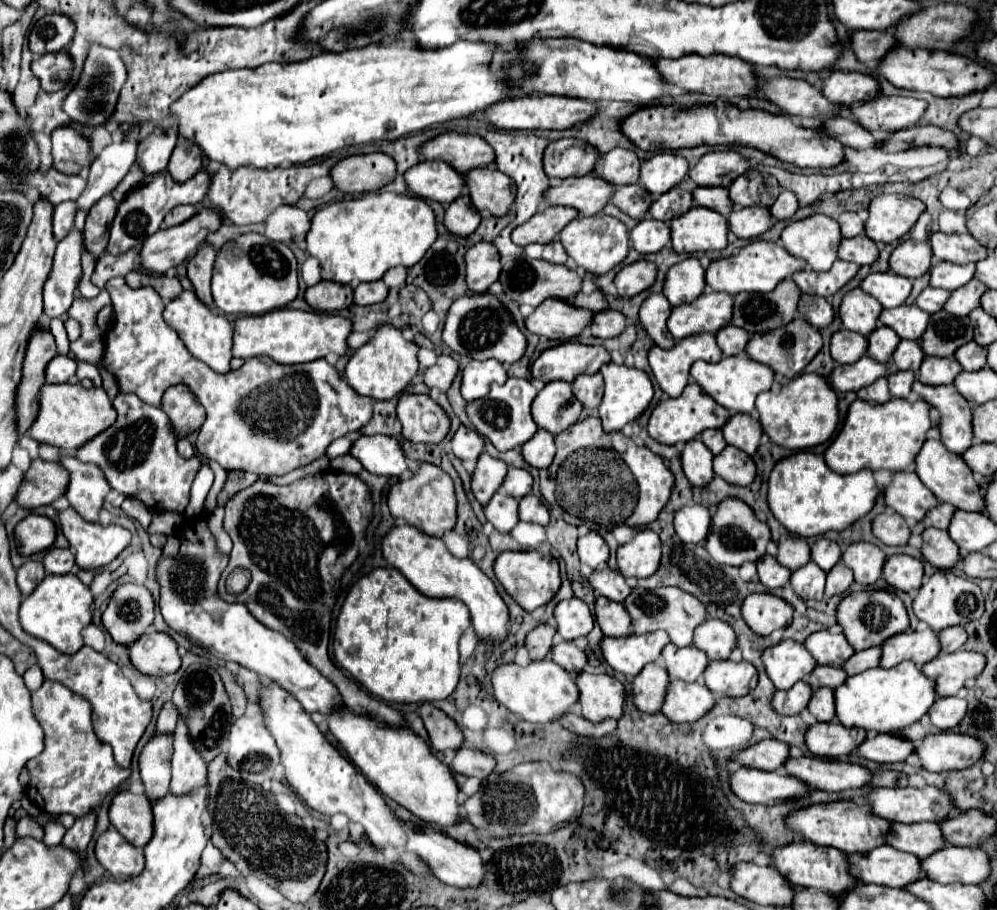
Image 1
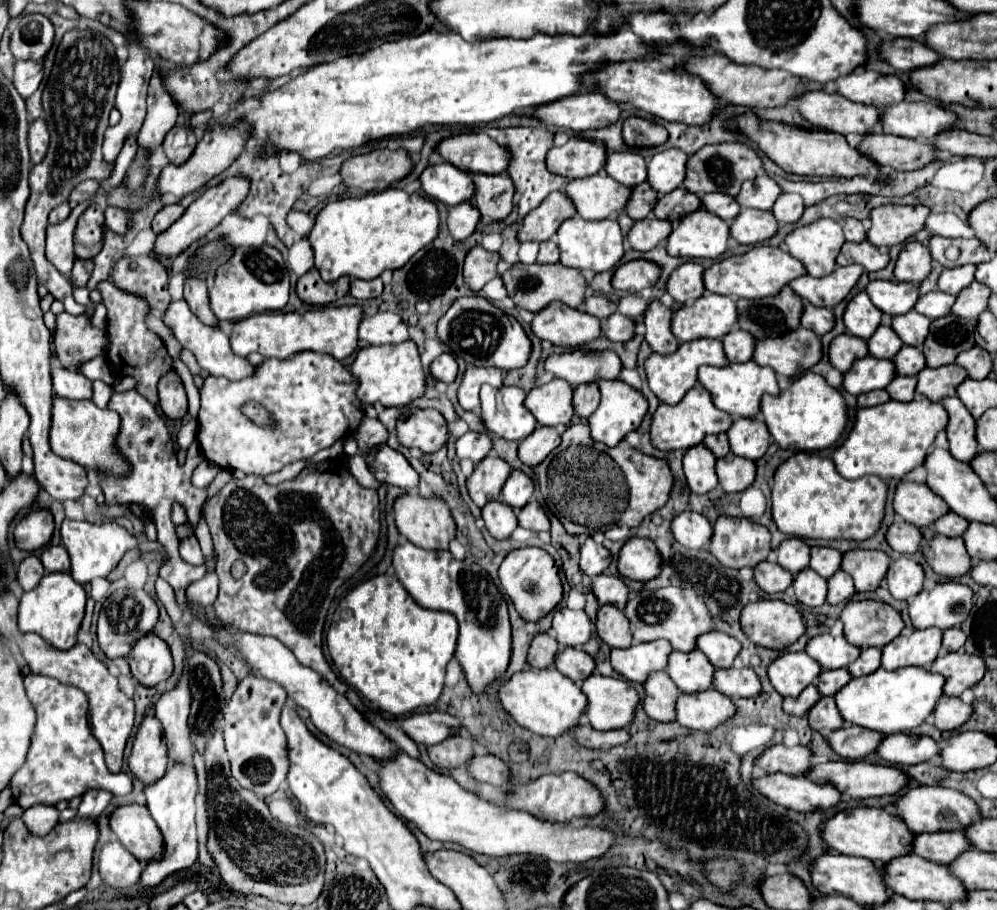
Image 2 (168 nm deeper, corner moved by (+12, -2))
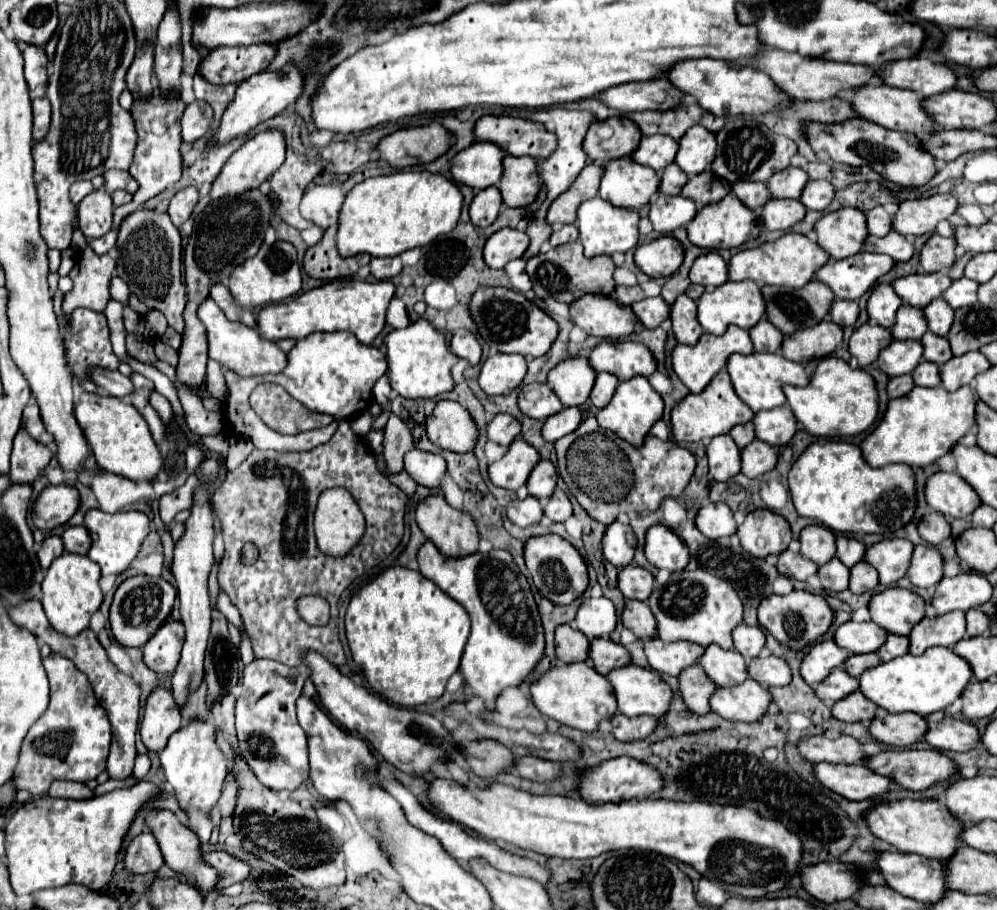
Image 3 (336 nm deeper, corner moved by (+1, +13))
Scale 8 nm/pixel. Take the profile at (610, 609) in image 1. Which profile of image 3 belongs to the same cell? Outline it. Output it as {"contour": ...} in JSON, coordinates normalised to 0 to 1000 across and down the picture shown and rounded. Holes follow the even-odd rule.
{"contour":[[[629,660],[625,671],[625,687],[635,693],[639,702],[653,702],[659,693],[659,682],[647,660]]]}

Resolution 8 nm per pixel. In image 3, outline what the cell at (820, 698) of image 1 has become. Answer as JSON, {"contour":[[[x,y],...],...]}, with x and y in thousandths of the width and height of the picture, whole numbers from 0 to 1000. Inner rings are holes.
{"contour":[[[858,759],[836,775],[836,788],[848,795],[868,795],[878,790],[880,779],[882,777],[870,766],[866,766],[864,759]]]}

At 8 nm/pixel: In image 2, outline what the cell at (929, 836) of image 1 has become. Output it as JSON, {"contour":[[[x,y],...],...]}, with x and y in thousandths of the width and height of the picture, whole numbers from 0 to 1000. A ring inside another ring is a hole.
{"contour":[[[929,914],[919,916],[915,923],[915,936],[941,949],[953,949],[965,934],[973,932],[965,914]]]}

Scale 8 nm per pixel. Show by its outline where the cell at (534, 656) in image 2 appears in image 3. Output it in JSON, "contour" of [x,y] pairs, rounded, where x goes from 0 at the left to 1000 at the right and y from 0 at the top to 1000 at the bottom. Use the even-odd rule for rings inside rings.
{"contour":[[[561,687],[557,693],[559,724],[565,729],[579,729],[591,724],[591,702],[573,687]]]}

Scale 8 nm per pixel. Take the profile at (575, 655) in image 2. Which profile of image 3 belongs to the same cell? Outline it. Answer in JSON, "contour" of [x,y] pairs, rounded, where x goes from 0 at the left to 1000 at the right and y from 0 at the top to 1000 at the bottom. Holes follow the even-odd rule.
{"contour":[[[603,700],[603,702],[595,702],[593,704],[591,724],[597,731],[597,737],[601,737],[603,742],[609,742],[613,735],[631,731],[633,720],[631,720],[631,715],[625,709]]]}

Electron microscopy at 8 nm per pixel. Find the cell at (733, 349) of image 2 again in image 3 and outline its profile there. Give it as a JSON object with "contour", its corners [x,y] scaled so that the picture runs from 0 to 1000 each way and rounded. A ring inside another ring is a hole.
{"contour":[[[763,353],[763,357],[751,362],[753,375],[757,379],[759,388],[779,388],[785,377],[785,366],[771,353]]]}

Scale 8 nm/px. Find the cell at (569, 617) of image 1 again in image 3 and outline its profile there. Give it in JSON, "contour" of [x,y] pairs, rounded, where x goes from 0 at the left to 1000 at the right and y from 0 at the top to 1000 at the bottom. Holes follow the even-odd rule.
{"contour":[[[607,656],[587,658],[579,671],[577,687],[591,704],[597,700],[611,700],[619,689],[619,671],[615,660]]]}

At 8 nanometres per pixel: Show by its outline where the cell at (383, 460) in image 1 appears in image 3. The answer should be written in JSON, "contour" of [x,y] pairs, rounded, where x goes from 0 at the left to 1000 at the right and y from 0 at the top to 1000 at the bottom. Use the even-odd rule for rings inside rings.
{"contour":[[[414,493],[406,500],[406,518],[424,535],[442,535],[442,526],[448,520],[448,509],[442,500]]]}

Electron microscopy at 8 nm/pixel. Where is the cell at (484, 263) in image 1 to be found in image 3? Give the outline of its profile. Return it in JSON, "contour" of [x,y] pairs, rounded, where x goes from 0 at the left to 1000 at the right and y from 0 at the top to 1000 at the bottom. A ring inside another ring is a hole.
{"contour":[[[505,249],[494,256],[486,269],[486,289],[494,296],[505,296],[511,287],[521,285],[531,271],[531,260],[519,252]]]}

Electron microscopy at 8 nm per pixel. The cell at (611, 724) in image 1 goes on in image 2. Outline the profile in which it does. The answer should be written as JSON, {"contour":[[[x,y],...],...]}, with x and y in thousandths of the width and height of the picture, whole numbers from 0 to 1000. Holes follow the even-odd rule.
{"contour":[[[580,796],[574,800],[574,809],[582,820],[588,822],[612,822],[616,818],[626,818],[630,813],[628,802],[608,802],[600,804],[592,796]]]}

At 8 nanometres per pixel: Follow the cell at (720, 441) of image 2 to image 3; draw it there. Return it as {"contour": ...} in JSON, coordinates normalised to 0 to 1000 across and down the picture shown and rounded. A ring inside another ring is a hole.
{"contour":[[[747,465],[747,467],[739,467],[733,476],[735,485],[739,485],[739,489],[745,493],[747,489],[751,489],[757,482],[757,467],[755,465]]]}

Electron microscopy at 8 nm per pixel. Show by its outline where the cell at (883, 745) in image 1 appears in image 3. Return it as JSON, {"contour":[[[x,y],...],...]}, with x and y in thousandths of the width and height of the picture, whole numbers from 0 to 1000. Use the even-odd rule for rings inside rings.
{"contour":[[[948,788],[928,805],[926,814],[944,825],[974,825],[984,814],[984,805],[972,792]]]}

